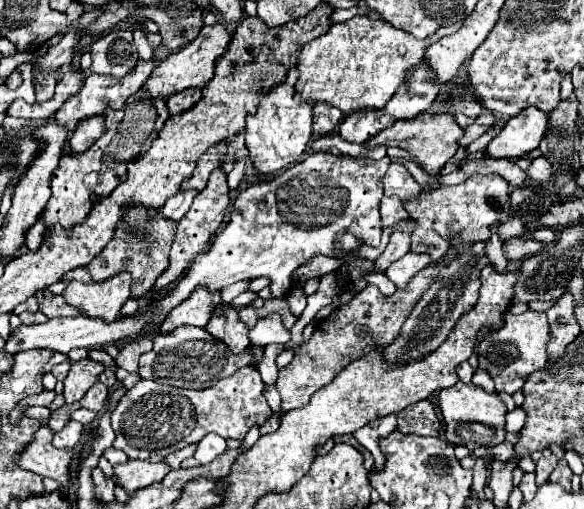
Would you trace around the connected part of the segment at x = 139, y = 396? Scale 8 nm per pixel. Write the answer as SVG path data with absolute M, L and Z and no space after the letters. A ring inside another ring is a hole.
M244 366L206 390L186 390L156 380L140 380L120 398L112 412L112 428L116 432L112 446L134 460L162 462L170 452L200 442L210 432L226 440L244 440L254 424L264 424L272 414L262 390L264 382L256 366Z

